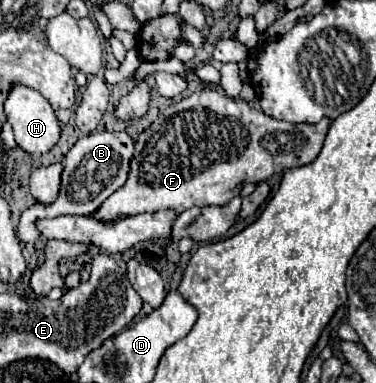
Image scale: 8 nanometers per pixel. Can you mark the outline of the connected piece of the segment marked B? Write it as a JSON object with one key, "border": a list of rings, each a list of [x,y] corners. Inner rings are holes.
{"border":[[[96,131],[80,141],[74,143],[74,147],[66,153],[62,159],[64,173],[62,173],[62,187],[60,195],[50,205],[32,205],[28,207],[20,221],[18,221],[18,239],[24,243],[34,243],[40,233],[34,227],[34,221],[40,217],[56,217],[56,215],[90,215],[94,213],[104,199],[108,199],[114,191],[118,191],[130,171],[130,159],[134,155],[134,139],[126,131]]]}

